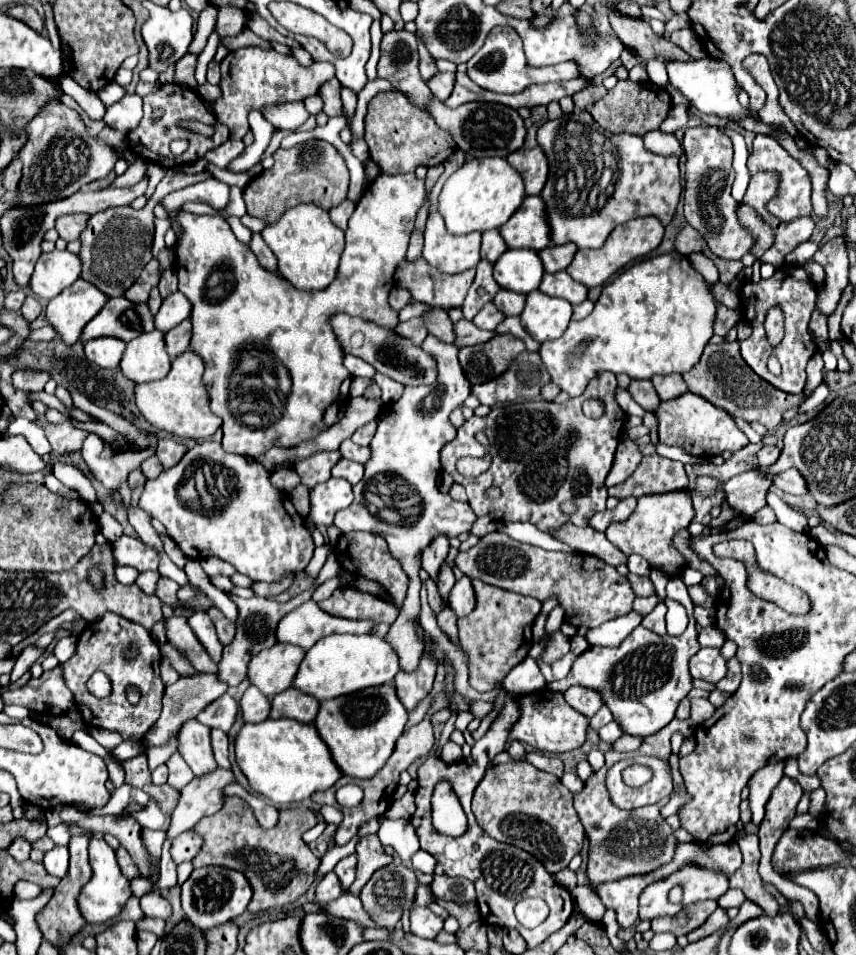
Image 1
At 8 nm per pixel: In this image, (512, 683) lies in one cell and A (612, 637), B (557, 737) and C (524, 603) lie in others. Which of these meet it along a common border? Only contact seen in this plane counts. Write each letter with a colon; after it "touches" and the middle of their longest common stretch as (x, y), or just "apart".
A: apart
B: touches (532, 692)
C: touches (512, 668)

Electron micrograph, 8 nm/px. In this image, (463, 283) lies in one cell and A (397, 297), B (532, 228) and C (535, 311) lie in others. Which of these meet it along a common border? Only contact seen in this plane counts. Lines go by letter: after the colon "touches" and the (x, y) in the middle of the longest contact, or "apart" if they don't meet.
A: touches (406, 289)
B: apart
C: apart

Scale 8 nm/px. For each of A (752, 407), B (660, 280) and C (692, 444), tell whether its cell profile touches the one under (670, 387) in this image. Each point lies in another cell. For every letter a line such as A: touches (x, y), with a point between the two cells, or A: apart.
A: touches (685, 382)
B: touches (665, 374)
C: touches (674, 398)

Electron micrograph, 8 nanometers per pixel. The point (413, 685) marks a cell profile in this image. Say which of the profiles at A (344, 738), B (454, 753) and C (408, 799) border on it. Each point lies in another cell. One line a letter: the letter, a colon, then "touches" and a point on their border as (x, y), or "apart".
A: touches (399, 698)
B: apart
C: apart

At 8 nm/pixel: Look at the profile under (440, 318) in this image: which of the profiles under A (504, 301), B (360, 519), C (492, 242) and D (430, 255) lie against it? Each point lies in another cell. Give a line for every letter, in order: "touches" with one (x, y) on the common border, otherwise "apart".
A: apart
B: touches (440, 338)
C: apart
D: apart

